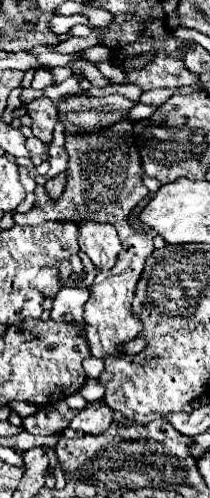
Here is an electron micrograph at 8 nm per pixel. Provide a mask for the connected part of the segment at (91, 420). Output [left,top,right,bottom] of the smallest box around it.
[70,402,112,436]

